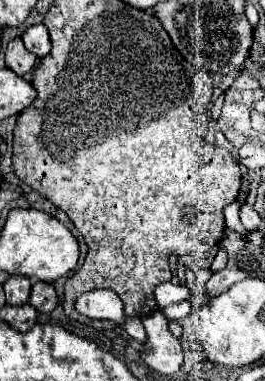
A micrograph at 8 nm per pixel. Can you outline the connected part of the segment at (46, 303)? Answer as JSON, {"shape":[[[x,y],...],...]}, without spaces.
{"shape":[[[43,281],[33,283],[29,303],[31,303],[37,311],[41,311],[41,313],[51,313],[51,311],[57,307],[55,287],[53,287],[51,283],[43,283]]]}

